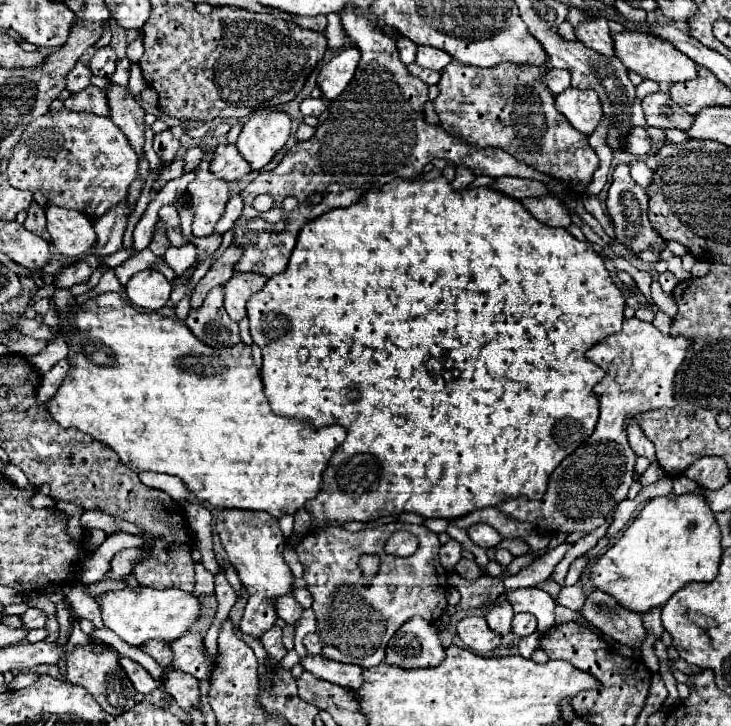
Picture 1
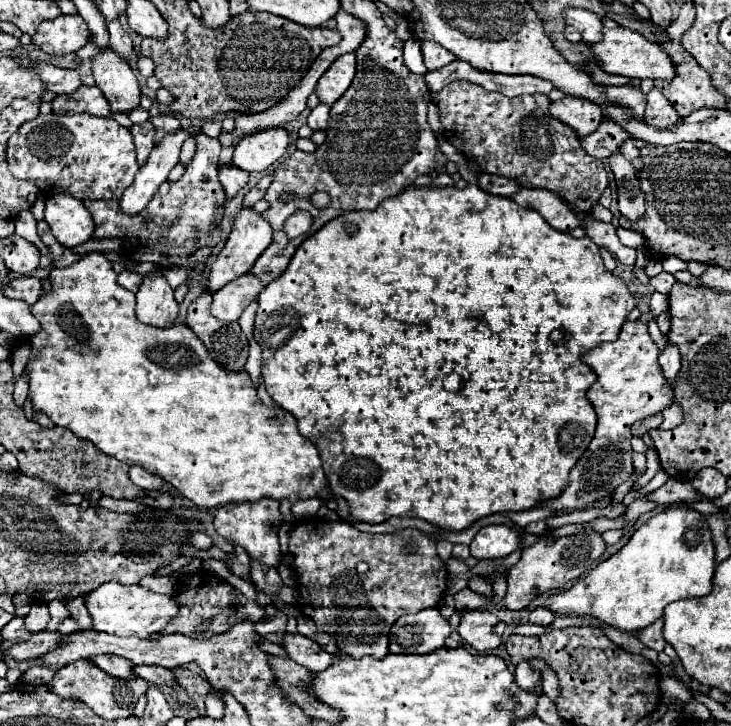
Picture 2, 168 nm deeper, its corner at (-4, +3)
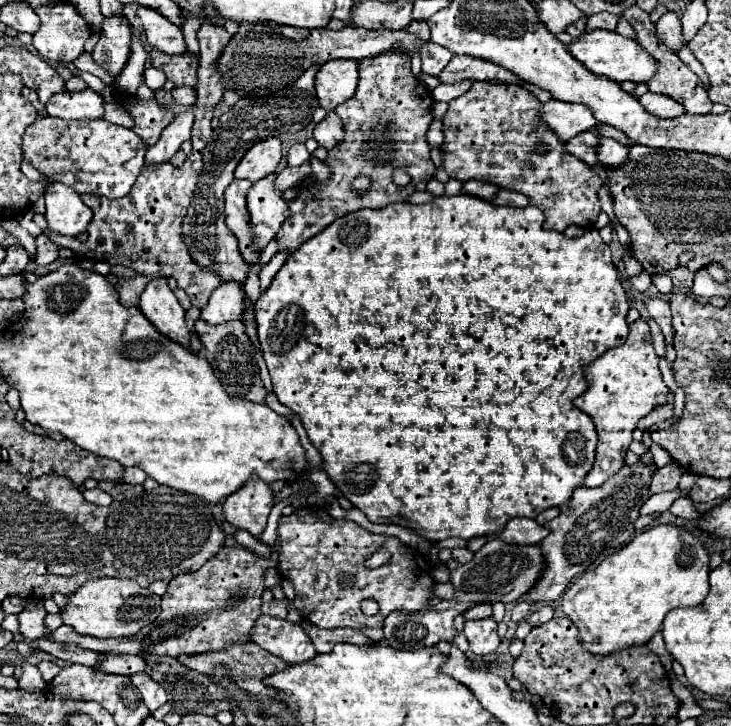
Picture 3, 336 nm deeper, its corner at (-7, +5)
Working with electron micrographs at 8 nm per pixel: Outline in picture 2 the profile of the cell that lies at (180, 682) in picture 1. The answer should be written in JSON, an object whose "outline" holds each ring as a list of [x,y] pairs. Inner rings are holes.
{"outline":[[[137,665],[137,667],[133,667],[133,671],[135,671],[135,677],[145,679],[149,685],[157,685],[157,687],[175,685],[171,669],[163,669],[157,665]]]}

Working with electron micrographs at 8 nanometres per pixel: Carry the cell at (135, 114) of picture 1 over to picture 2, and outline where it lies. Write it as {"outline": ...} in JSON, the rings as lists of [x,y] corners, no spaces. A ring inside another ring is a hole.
{"outline":[[[111,47],[91,59],[95,85],[101,89],[113,111],[129,113],[139,107],[139,83],[131,65]]]}

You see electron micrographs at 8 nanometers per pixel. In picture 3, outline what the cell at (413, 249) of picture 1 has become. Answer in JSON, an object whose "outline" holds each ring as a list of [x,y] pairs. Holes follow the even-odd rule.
{"outline":[[[440,195],[440,197],[434,197],[430,203],[424,203],[424,205],[392,203],[384,209],[362,209],[362,211],[348,213],[348,215],[340,217],[340,221],[334,221],[332,225],[328,225],[328,229],[324,229],[324,233],[318,233],[316,237],[308,239],[300,249],[296,249],[296,253],[292,253],[286,259],[286,263],[282,265],[282,269],[276,273],[272,285],[256,301],[254,315],[256,315],[256,325],[258,325],[258,341],[260,341],[260,347],[264,351],[266,367],[268,367],[270,377],[272,377],[272,391],[276,393],[276,397],[282,405],[286,405],[288,409],[292,409],[294,413],[300,415],[302,425],[308,433],[308,439],[320,451],[320,455],[324,459],[324,471],[328,473],[332,483],[338,485],[342,495],[354,507],[358,507],[372,523],[404,525],[404,527],[414,529],[418,535],[422,535],[424,539],[434,541],[434,543],[442,541],[446,537],[460,537],[460,539],[468,541],[468,539],[478,537],[478,535],[498,535],[504,529],[508,519],[514,519],[514,517],[534,519],[540,511],[544,511],[548,507],[562,507],[570,499],[572,489],[576,489],[576,485],[580,485],[584,475],[592,469],[594,449],[596,449],[596,427],[594,427],[594,421],[586,413],[582,413],[580,409],[576,409],[576,405],[572,405],[572,401],[588,389],[588,381],[582,373],[582,367],[588,361],[600,357],[604,351],[616,347],[620,343],[620,339],[622,339],[622,343],[626,341],[626,337],[628,337],[626,313],[630,309],[630,303],[628,303],[628,295],[622,287],[622,281],[616,273],[616,267],[612,263],[610,247],[602,241],[602,237],[598,235],[598,229],[588,229],[582,237],[568,239],[558,231],[546,231],[542,227],[542,223],[544,223],[544,213],[540,213],[540,209],[536,209],[534,205],[528,205],[524,209],[520,209],[520,207],[496,207],[490,201],[484,201],[478,197],[468,197],[468,195],[454,195],[454,197]]]}

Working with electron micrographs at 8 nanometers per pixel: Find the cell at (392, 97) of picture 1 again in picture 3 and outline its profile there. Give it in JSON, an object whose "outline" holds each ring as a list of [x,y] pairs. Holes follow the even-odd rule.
{"outline":[[[380,53],[380,57],[360,59],[358,71],[360,81],[354,97],[334,109],[344,125],[344,141],[340,141],[336,149],[328,151],[326,165],[330,167],[330,177],[318,181],[308,175],[294,187],[296,199],[288,201],[290,217],[276,235],[278,251],[296,251],[304,241],[318,235],[324,227],[346,213],[364,207],[382,209],[388,203],[406,201],[406,197],[414,193],[418,181],[430,181],[434,177],[436,167],[430,159],[430,145],[426,141],[426,131],[434,119],[434,99],[412,75],[410,57],[404,57],[404,53]],[[394,169],[404,169],[410,175],[410,185],[398,187],[392,181]],[[360,175],[374,181],[362,195],[352,189],[354,179]]]}

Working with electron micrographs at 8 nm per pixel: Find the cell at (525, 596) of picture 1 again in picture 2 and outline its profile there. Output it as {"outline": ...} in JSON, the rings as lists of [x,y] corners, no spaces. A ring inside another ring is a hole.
{"outline":[[[673,503],[665,507],[663,513],[651,517],[645,525],[641,525],[629,543],[617,551],[607,561],[599,563],[587,577],[579,579],[571,589],[551,595],[547,607],[557,615],[591,615],[601,623],[615,627],[619,631],[639,631],[649,627],[653,621],[663,617],[663,609],[679,599],[705,597],[711,593],[711,579],[715,573],[715,545],[711,539],[709,525],[705,517],[693,509],[683,507],[681,503]]]}

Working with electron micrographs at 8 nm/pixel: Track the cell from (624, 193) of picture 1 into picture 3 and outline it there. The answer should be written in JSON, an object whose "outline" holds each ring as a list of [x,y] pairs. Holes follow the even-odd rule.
{"outline":[[[602,139],[598,145],[598,159],[606,167],[620,167],[628,159],[628,147],[614,139]]]}

